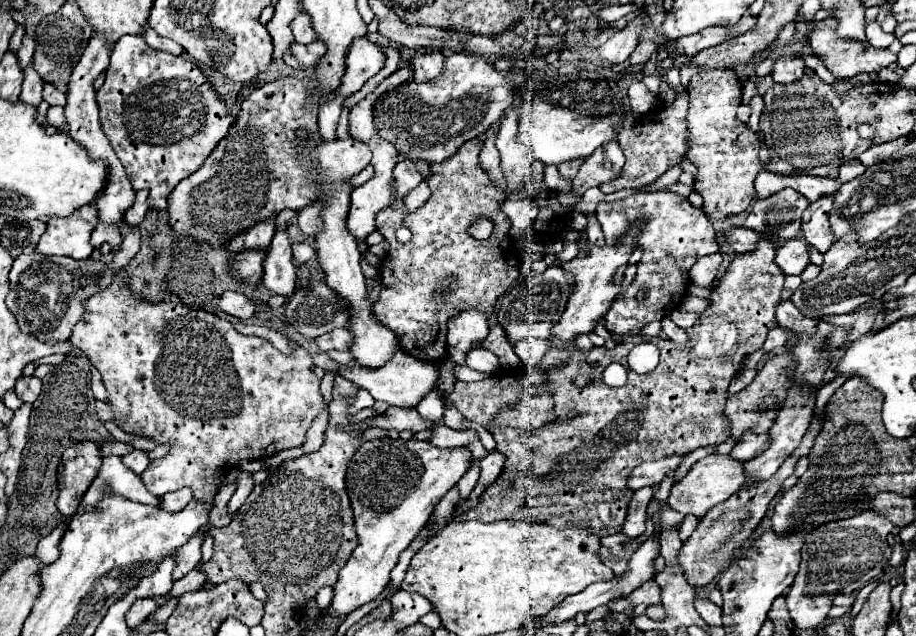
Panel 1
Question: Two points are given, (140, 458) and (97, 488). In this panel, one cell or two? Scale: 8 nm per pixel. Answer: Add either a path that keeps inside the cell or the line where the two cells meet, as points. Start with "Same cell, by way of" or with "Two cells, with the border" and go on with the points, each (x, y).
Two cells, with the border (122, 458), (122, 461), (126, 464), (126, 467), (130, 469), (130, 471), (133, 471), (136, 475), (141, 476)

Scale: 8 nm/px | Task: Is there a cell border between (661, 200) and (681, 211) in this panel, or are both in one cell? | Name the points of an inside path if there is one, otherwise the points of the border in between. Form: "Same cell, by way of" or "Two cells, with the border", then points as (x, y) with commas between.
Same cell, by way of (669, 207)

